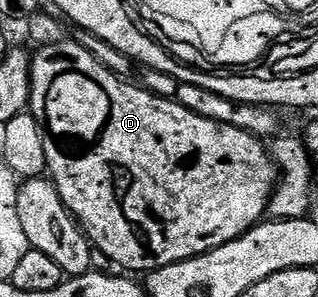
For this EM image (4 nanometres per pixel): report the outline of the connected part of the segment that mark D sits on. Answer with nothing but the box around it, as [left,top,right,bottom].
[28,41,278,275]

